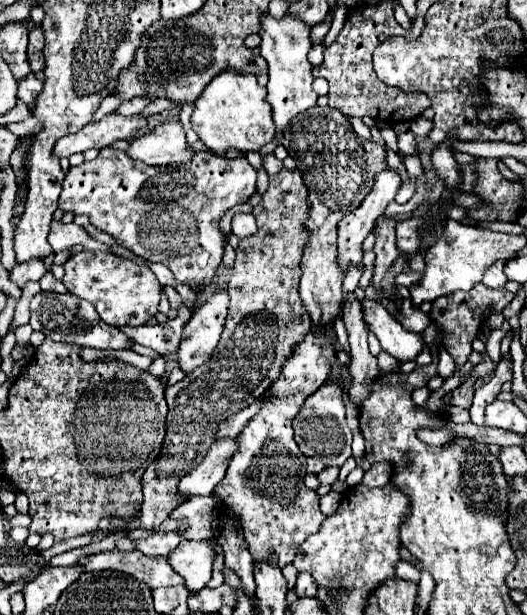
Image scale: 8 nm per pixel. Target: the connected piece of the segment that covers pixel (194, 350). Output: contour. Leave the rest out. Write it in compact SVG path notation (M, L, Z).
M215 289L209 299L193 311L189 323L183 327L181 347L177 351L179 365L185 373L191 373L213 355L213 349L217 347L219 335L223 331L227 307L227 291Z

